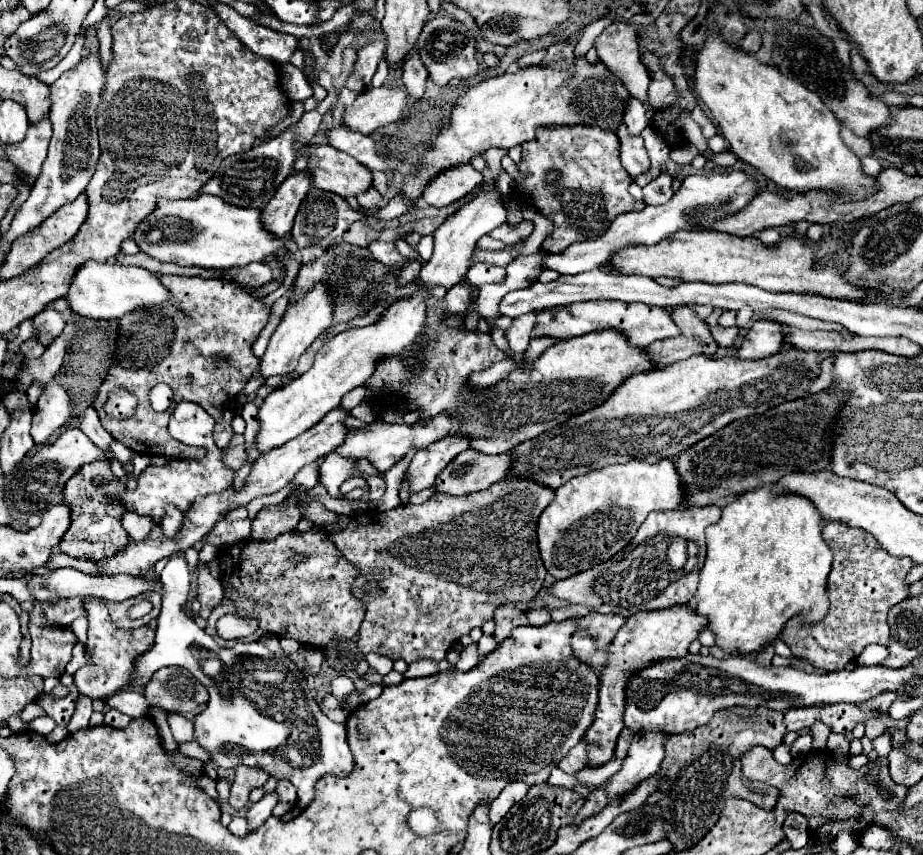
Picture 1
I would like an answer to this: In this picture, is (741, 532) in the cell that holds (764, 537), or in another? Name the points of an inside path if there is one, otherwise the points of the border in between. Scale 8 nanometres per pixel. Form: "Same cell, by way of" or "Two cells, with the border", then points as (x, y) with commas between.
Same cell, by way of (753, 530)

